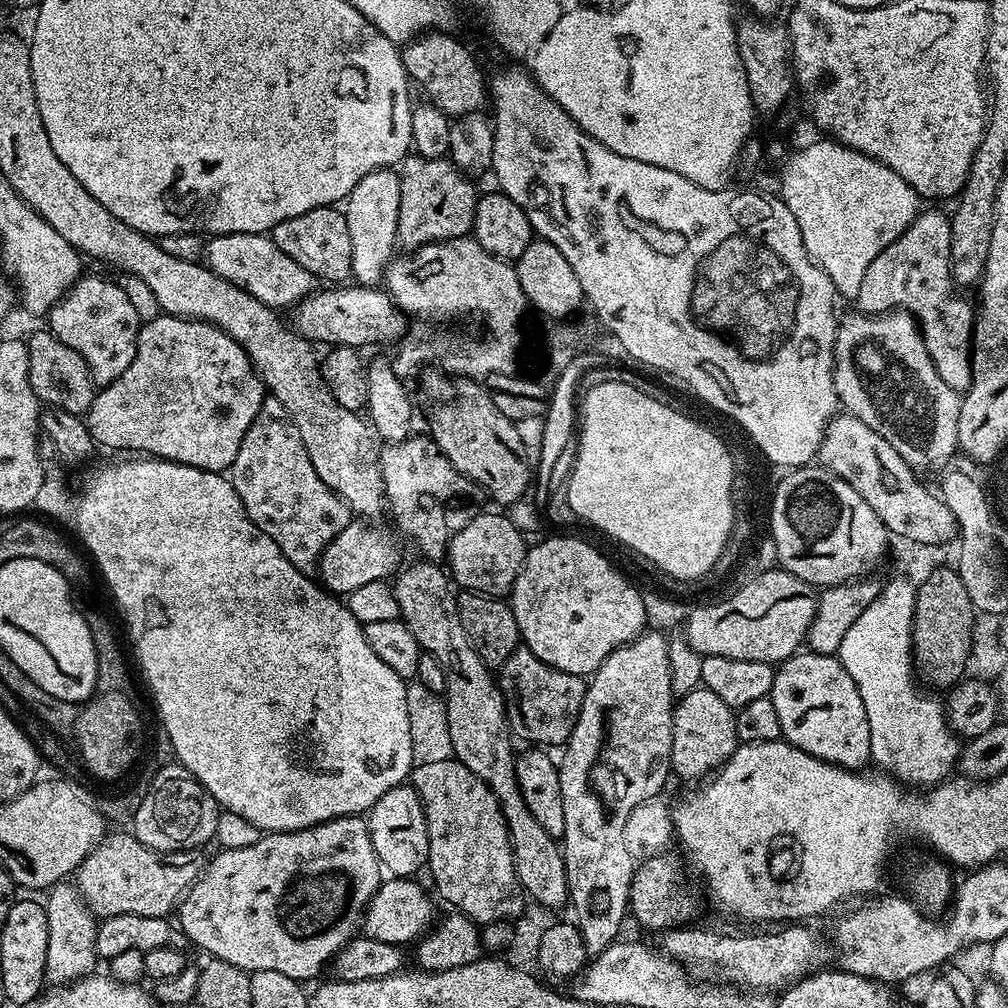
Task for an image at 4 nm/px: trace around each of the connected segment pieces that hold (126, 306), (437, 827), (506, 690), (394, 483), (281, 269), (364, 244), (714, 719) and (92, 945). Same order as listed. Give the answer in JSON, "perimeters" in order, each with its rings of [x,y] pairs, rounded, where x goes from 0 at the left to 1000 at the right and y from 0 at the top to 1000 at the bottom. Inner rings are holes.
{"perimeters":[[[[80,273],[71,287],[49,308],[46,312],[47,317],[47,328],[55,331],[62,339],[65,339],[69,347],[77,347],[77,351],[81,351],[91,372],[91,380],[96,383],[114,381],[117,375],[125,371],[125,363],[133,359],[141,318],[137,315],[137,312],[133,312],[133,304],[125,296],[125,288],[121,288],[121,284],[114,277],[106,278],[103,274]]],[[[451,752],[413,758],[407,778],[421,801],[425,824],[423,861],[429,864],[438,891],[476,919],[507,914],[507,909],[519,903],[521,890],[514,884],[504,820],[488,785]]],[[[512,643],[494,664],[504,721],[528,740],[559,739],[565,732],[583,684],[580,672],[562,669],[534,653],[526,644]]],[[[406,431],[401,437],[382,439],[377,444],[377,466],[384,507],[389,507],[394,522],[417,543],[421,551],[418,553],[422,557],[433,558],[443,549],[446,535],[444,512],[437,496],[444,496],[451,488],[465,483],[466,477],[448,463],[428,432],[413,432]]],[[[260,230],[248,232],[220,232],[209,235],[205,239],[206,258],[205,265],[212,272],[224,276],[224,280],[232,280],[232,284],[243,286],[256,300],[275,308],[289,307],[291,304],[303,298],[314,285],[313,275],[304,268],[304,264],[296,264],[292,256],[270,239],[269,233]]],[[[377,168],[369,170],[347,188],[345,197],[340,199],[339,209],[343,216],[343,224],[347,228],[347,256],[349,257],[348,277],[352,281],[362,284],[373,284],[382,277],[385,264],[391,257],[391,251],[394,249],[395,239],[395,206],[399,201],[397,174],[390,168]]],[[[697,681],[674,691],[667,704],[667,766],[683,776],[694,776],[705,771],[710,763],[730,747],[730,707],[708,685]]],[[[61,875],[47,882],[46,923],[48,938],[46,938],[46,962],[44,971],[49,977],[63,978],[72,976],[82,968],[90,968],[96,963],[97,949],[95,946],[96,910],[85,899],[79,890],[79,882],[71,875]]]]}

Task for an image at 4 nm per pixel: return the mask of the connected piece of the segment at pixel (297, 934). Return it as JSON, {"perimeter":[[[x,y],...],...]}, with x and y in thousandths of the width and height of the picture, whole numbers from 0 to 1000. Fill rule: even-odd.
{"perimeter":[[[360,809],[336,810],[330,813],[319,815],[315,819],[308,819],[304,823],[292,823],[291,825],[267,825],[259,828],[252,839],[240,839],[240,843],[228,843],[227,841],[215,844],[215,849],[205,854],[204,860],[199,865],[193,877],[187,882],[183,892],[177,898],[179,905],[178,924],[182,925],[188,934],[191,933],[202,944],[207,944],[207,949],[220,954],[231,955],[240,963],[247,966],[256,962],[276,962],[276,966],[284,966],[284,970],[292,970],[299,974],[307,974],[317,963],[324,961],[329,952],[345,934],[350,932],[358,924],[365,897],[371,891],[371,887],[377,882],[379,872],[379,858],[371,847],[371,835],[367,835],[367,823],[364,813]]]}

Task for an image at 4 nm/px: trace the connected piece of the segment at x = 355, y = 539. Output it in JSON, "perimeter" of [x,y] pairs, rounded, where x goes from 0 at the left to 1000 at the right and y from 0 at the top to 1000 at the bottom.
{"perimeter":[[[357,514],[350,515],[321,543],[321,549],[315,557],[315,575],[324,586],[344,589],[355,585],[355,581],[363,581],[363,577],[385,575],[394,566],[393,559],[397,556],[397,548],[393,545],[392,538],[383,529],[376,528],[365,520],[368,519]]]}

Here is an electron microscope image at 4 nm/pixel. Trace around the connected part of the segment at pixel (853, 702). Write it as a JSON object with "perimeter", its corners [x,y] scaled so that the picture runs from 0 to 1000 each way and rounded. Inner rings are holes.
{"perimeter":[[[805,645],[791,647],[769,664],[764,689],[772,716],[776,716],[775,731],[792,740],[792,744],[832,762],[853,764],[864,755],[859,700],[855,700],[847,673],[839,669],[828,650],[816,651]]]}

